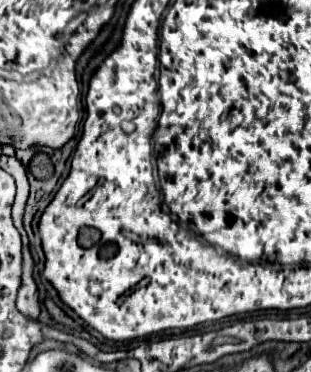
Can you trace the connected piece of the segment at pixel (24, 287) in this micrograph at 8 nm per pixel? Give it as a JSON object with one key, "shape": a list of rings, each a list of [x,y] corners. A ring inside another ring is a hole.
{"shape":[[[24,240],[22,252],[24,252],[24,256],[22,256],[22,284],[20,284],[20,290],[18,290],[16,306],[22,314],[36,320],[38,314],[40,314],[40,306],[38,306],[38,290],[36,290],[36,284],[34,284],[34,278],[32,278],[34,262],[32,262],[32,256],[30,256],[30,250],[28,250],[28,240]]]}

